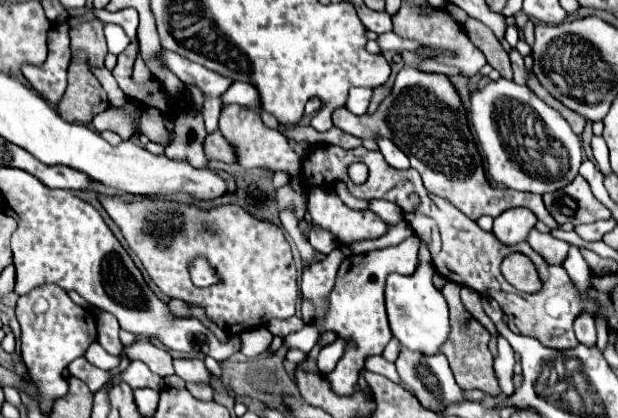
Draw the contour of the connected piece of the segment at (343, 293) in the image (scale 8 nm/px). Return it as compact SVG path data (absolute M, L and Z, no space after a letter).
M409 236L407 240L403 240L395 246L371 250L367 254L347 256L339 266L335 286L327 296L327 302L329 302L327 314L323 318L317 318L311 324L305 324L301 330L285 336L285 344L289 348L299 348L303 352L309 352L315 346L317 336L321 332L335 332L339 338L343 338L347 342L345 352L343 352L341 360L337 362L335 372L327 374L327 378L329 378L335 394L351 396L353 388L357 384L359 372L365 368L365 360L369 356L381 354L385 344L393 336L389 330L389 322L387 322L387 314L385 314L385 302L383 302L385 276L389 276L391 272L411 276L417 270L417 266L419 266L419 242L415 236Z

